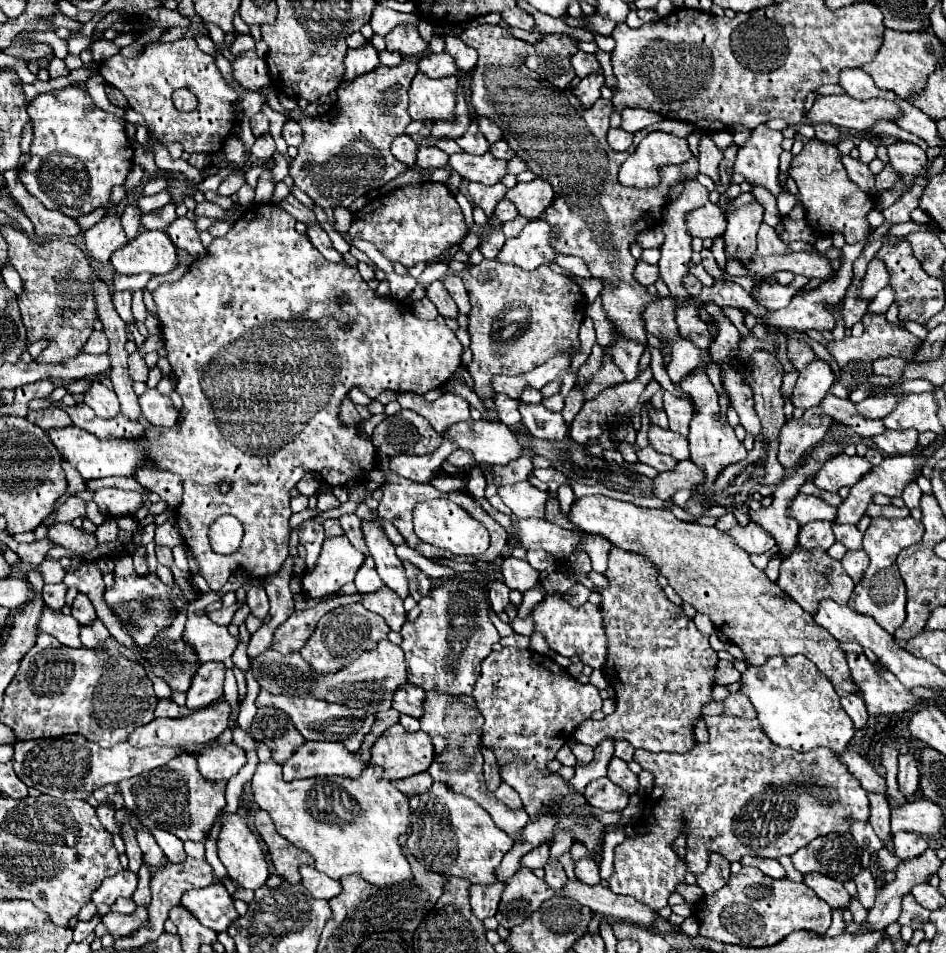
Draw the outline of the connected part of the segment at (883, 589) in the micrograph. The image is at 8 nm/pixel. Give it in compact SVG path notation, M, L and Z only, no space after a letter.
M911 515L903 519L875 517L863 535L863 549L869 555L871 565L865 571L863 579L855 585L855 591L847 605L853 611L873 617L889 633L893 633L905 619L905 583L897 569L897 555L901 549L919 543L921 537L923 537L923 525L917 523Z

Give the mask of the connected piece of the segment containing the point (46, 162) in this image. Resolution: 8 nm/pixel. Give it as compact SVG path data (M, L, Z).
M77 85L63 91L39 93L27 113L33 121L31 161L19 169L19 179L45 207L79 217L105 207L111 189L123 185L133 167L133 145L125 135L125 121L95 107L93 99Z

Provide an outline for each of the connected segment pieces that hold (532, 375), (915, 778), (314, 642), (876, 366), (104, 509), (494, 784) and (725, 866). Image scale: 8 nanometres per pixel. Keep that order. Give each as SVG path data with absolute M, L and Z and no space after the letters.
M561 353L559 357L549 359L545 365L541 365L541 367L529 371L529 373L521 373L521 375L517 375L517 377L523 377L523 379L525 379L531 387L535 387L535 389L541 389L541 387L547 385L549 381L553 381L561 369L567 369L569 363L571 363L569 357L565 357L565 353Z
M911 753L899 755L899 775L897 775L899 791L905 795L907 801L913 799L913 791L919 787L919 771L915 767L915 759L911 759Z
M361 603L341 605L319 619L313 635L307 639L307 643L301 647L299 653L315 673L323 673L323 675L335 673L351 665L353 659L357 659L363 651L375 649L379 641L387 639L387 633L389 633L389 625L381 615L367 611Z
M885 357L873 361L873 375L889 377L891 381L897 381L903 377L903 371L907 367L907 359L903 357Z
M117 487L99 489L99 491L95 491L93 499L105 517L135 515L143 503L143 495L139 491L125 491L125 489L117 489Z
M483 749L483 757L485 757L485 765L483 765L483 775L485 775L485 783L489 787L489 791L495 791L499 785L501 785L501 779L499 779L499 767L497 767L497 761L495 761L495 755L489 751L489 749Z
M711 855L709 867L705 873L697 875L697 885L703 889L705 895L713 895L719 887L723 887L729 879L729 861L721 855Z

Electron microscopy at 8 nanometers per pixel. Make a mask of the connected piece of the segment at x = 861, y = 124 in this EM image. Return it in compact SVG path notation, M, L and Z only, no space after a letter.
M819 95L813 107L805 113L805 119L813 125L831 123L835 127L847 127L863 133L871 127L875 119L893 121L899 113L899 107L885 99L873 99L863 103L849 95Z

